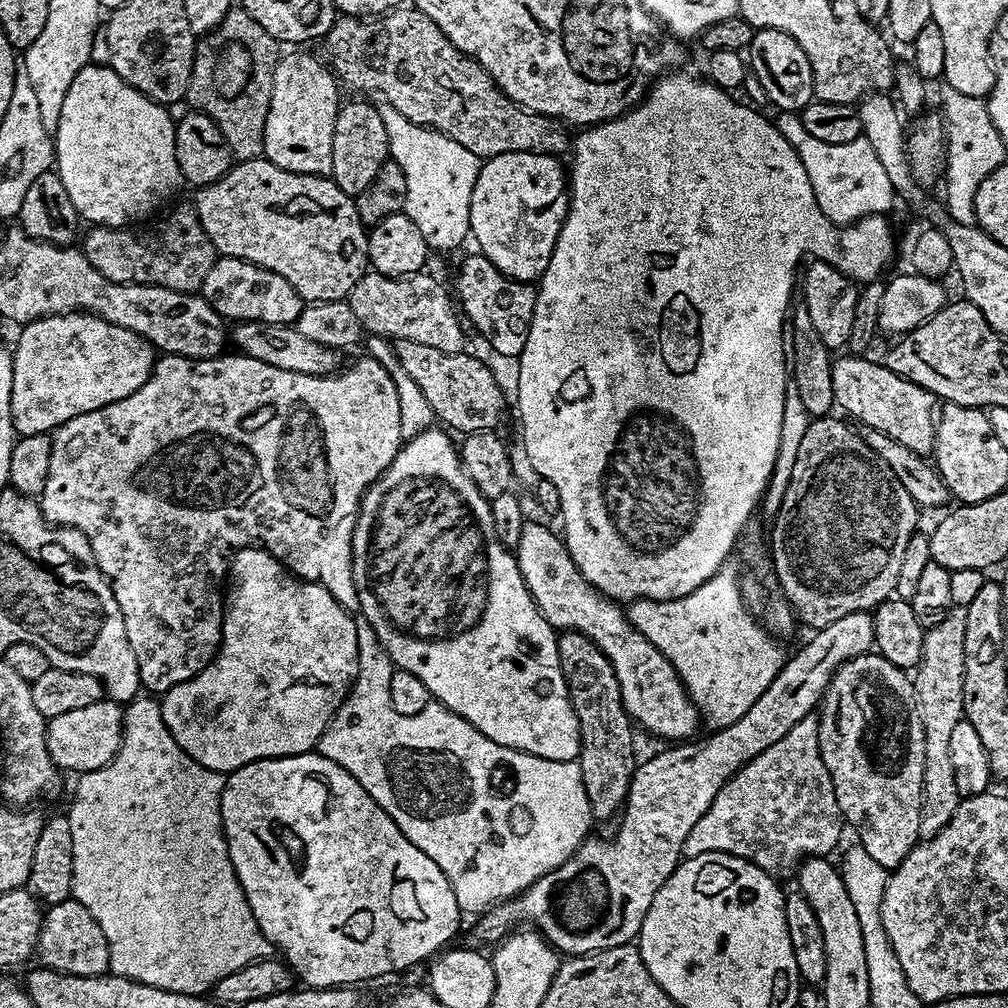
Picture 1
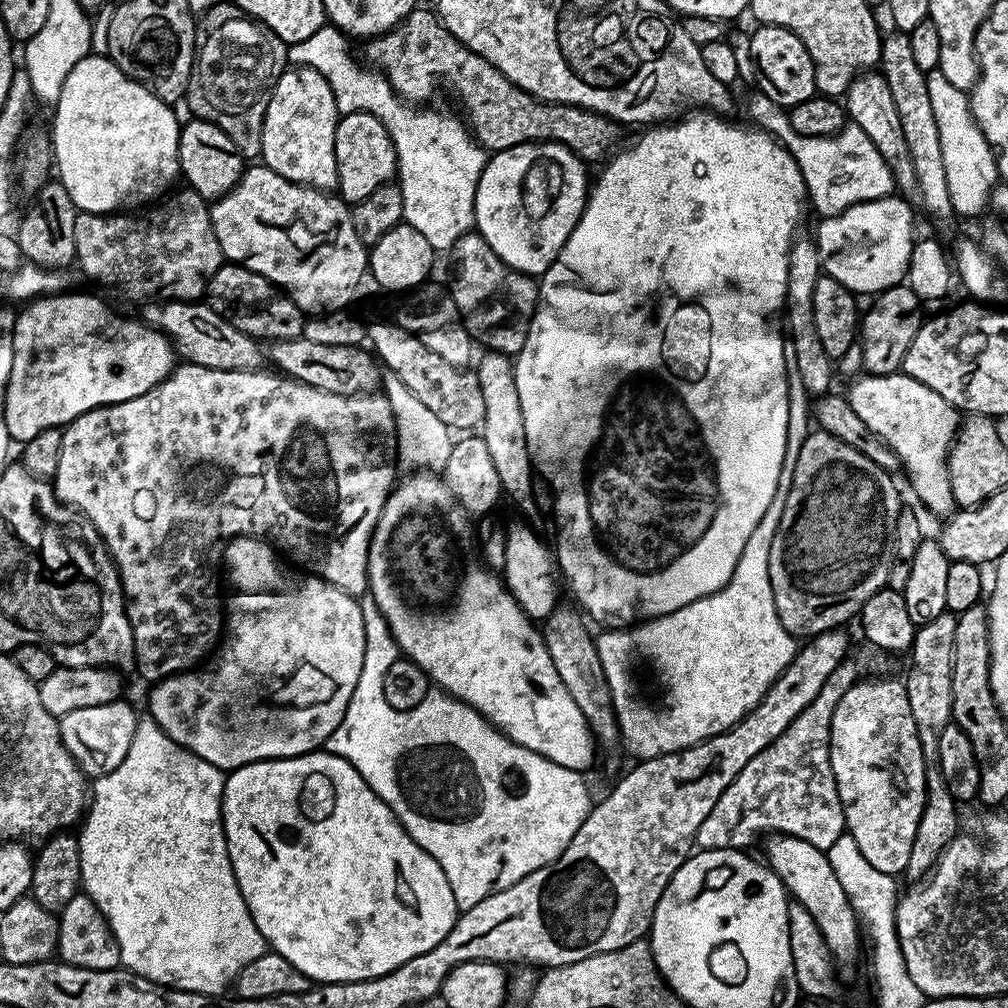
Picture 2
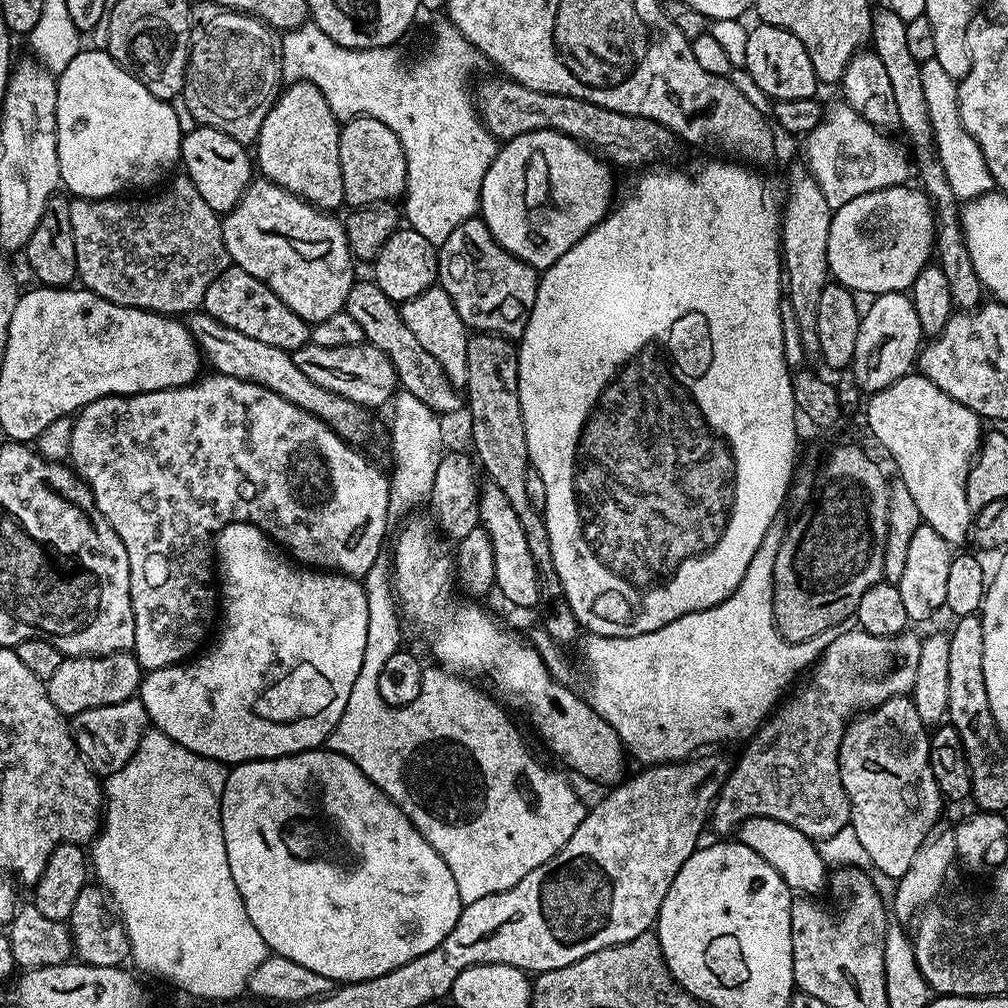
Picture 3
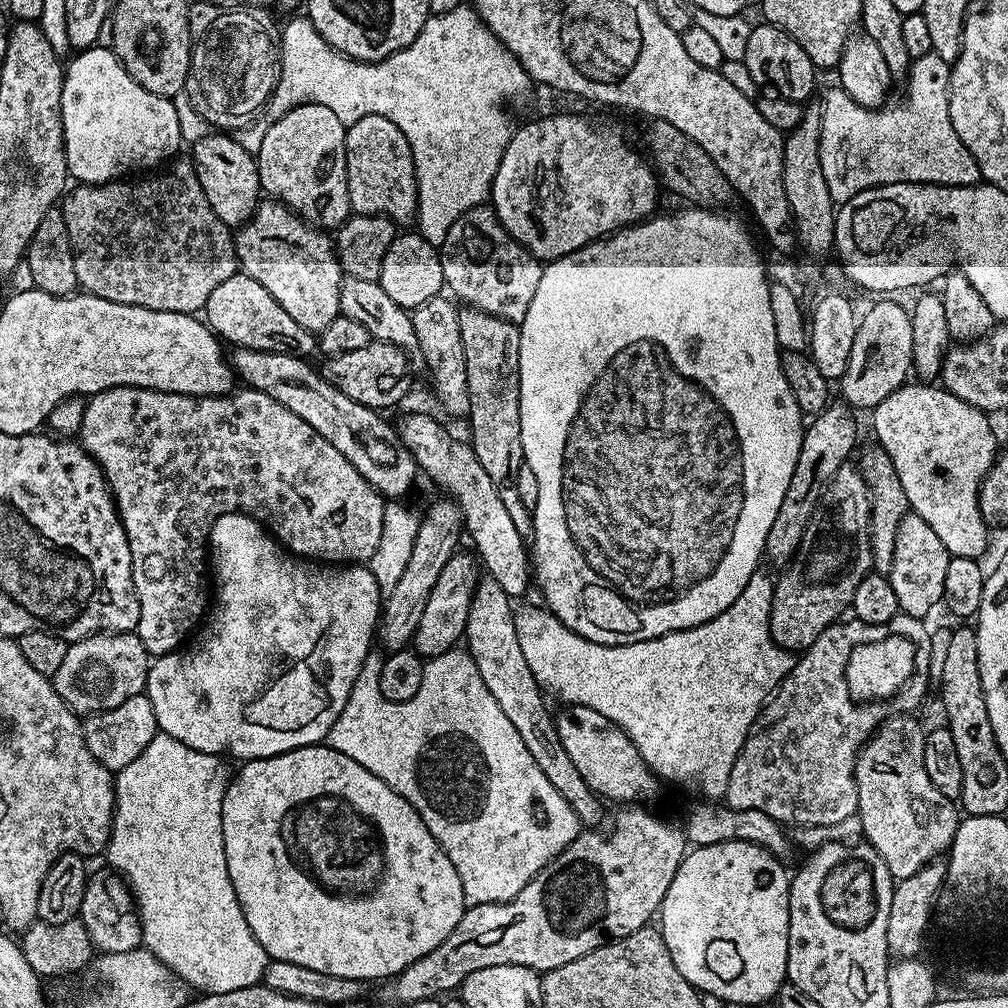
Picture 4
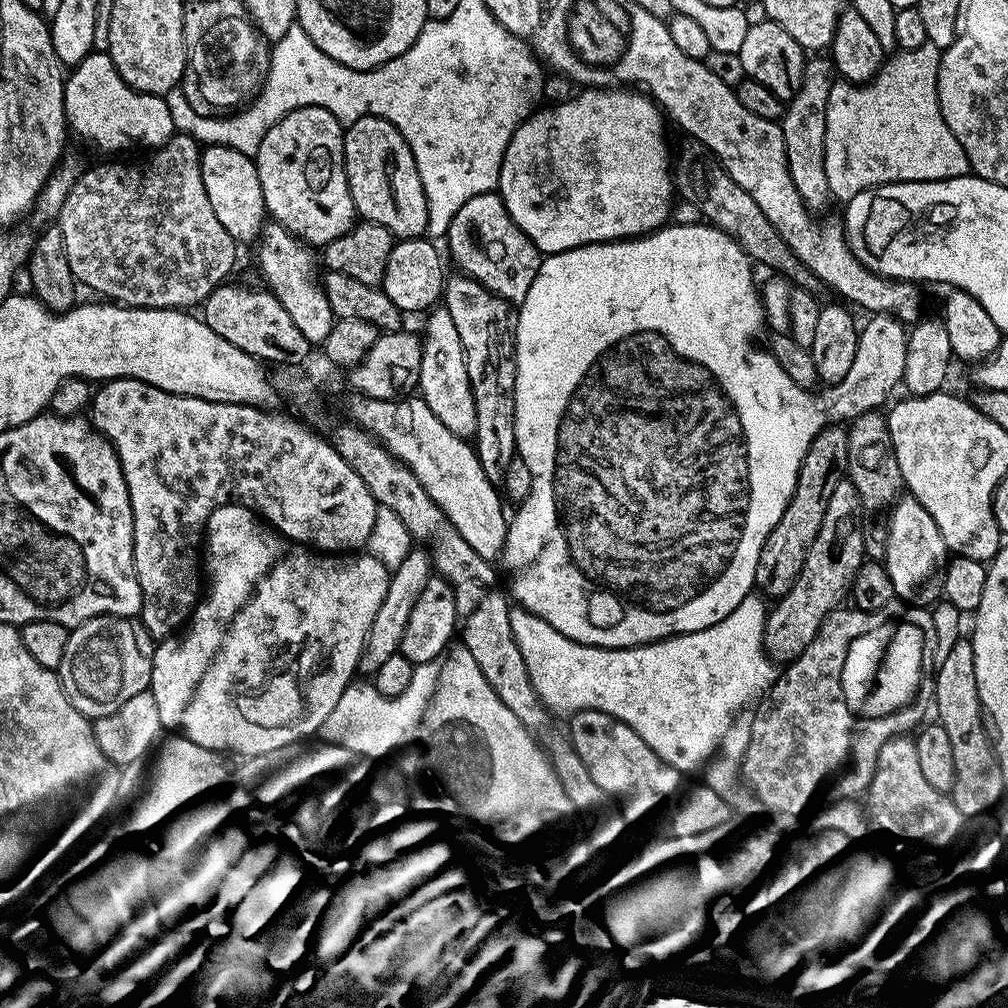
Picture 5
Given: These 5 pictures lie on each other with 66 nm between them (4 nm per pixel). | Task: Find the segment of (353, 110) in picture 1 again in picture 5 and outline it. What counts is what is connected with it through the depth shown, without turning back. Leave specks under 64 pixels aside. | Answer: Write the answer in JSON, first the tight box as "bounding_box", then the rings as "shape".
{"bounding_box":[344,116,427,240],"shape":[[[363,116],[347,125],[344,133],[344,169],[350,186],[350,198],[354,198],[357,217],[386,226],[396,240],[419,240],[427,233],[426,190],[422,190],[422,178],[418,178],[418,166],[414,154],[402,138],[402,134],[390,122],[380,116]]]}

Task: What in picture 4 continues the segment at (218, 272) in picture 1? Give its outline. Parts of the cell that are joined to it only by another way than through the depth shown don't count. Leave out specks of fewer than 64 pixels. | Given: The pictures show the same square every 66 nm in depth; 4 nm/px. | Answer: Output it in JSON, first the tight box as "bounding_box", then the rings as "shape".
{"bounding_box":[202,274,318,358],"shape":[[[243,274],[226,278],[226,282],[222,282],[222,286],[218,286],[210,293],[210,298],[206,298],[204,303],[202,316],[208,327],[228,346],[249,348],[250,350],[266,350],[267,352],[305,358],[311,357],[311,352],[315,353],[318,348],[318,340],[313,333],[308,332],[302,326],[298,326],[298,322],[294,322],[294,318],[290,318],[290,314],[286,314],[286,310],[282,310],[282,306],[278,306],[278,302],[274,302],[272,295],[261,284],[254,282],[254,278]]]}

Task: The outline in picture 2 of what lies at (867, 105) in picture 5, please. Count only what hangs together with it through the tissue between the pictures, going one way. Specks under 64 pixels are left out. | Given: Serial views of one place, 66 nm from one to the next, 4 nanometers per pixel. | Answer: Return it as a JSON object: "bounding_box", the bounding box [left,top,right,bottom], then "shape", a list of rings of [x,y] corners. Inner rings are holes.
{"bounding_box":[786,70,998,217],"shape":[[[939,70],[927,73],[930,103],[937,122],[938,138],[941,139],[942,157],[945,159],[946,180],[949,182],[950,200],[955,215],[976,216],[990,204],[990,193],[998,183],[996,154],[992,151],[978,122],[972,116],[972,105],[968,92],[958,90],[946,82],[946,74]],[[849,123],[834,136],[796,136],[786,147],[802,170],[811,207],[816,207],[821,217],[837,216],[855,204],[893,195],[890,166],[857,124]]]}

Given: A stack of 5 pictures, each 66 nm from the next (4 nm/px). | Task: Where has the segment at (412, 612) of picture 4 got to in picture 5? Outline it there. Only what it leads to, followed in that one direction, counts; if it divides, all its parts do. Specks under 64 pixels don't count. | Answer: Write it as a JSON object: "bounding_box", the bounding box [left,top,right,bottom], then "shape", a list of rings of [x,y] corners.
{"bounding_box":[358,546,433,677],"shape":[[[413,546],[410,554],[406,554],[406,558],[402,558],[400,565],[388,576],[386,598],[382,598],[378,614],[374,614],[374,622],[364,639],[364,652],[358,661],[359,671],[368,675],[365,677],[375,677],[378,666],[383,666],[395,652],[399,652],[402,634],[406,631],[406,622],[410,618],[410,610],[414,610],[414,602],[418,602],[418,594],[422,594],[422,586],[426,586],[433,572],[432,557],[427,547]]]}

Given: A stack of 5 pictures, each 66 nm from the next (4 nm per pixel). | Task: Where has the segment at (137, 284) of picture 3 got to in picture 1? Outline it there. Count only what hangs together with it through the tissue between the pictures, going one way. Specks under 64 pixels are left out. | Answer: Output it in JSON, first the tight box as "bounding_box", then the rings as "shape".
{"bounding_box":[82,207,218,293],"shape":[[[195,207],[174,209],[172,221],[160,233],[152,232],[149,236],[139,236],[130,229],[128,226],[122,228],[92,226],[87,229],[88,237],[85,238],[84,244],[82,243],[82,251],[94,266],[94,270],[98,270],[98,274],[110,278],[110,282],[119,284],[157,284],[166,290],[199,293],[202,282],[206,282],[210,266],[214,266],[214,262],[218,259],[218,253],[210,242],[206,230],[202,230],[202,222],[196,217]]]}

